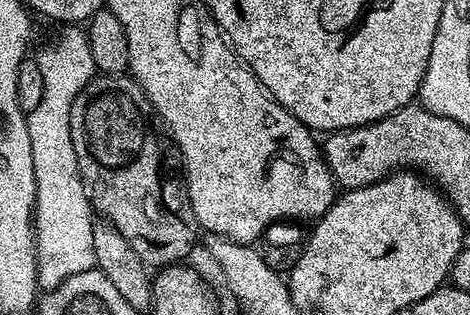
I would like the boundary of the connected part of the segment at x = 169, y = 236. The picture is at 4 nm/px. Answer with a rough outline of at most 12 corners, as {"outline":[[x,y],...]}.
{"outline":[[128,74],[73,102],[89,206],[144,263],[188,260],[161,143]]}

